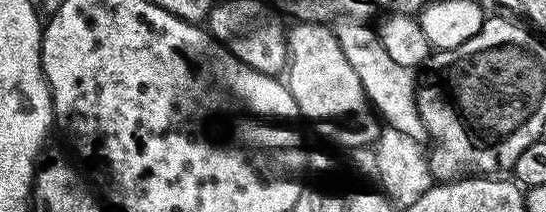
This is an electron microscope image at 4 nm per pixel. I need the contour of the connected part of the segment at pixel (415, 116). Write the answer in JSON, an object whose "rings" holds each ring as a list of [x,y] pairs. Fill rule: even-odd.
{"rings":[[[340,18],[334,21],[333,31],[337,42],[341,42],[341,50],[345,50],[345,58],[349,58],[349,66],[353,66],[357,78],[361,78],[361,86],[365,86],[367,99],[381,117],[382,123],[388,128],[396,128],[409,134],[410,138],[422,141],[425,129],[415,101],[416,73],[389,58],[378,31],[370,23]]]}

